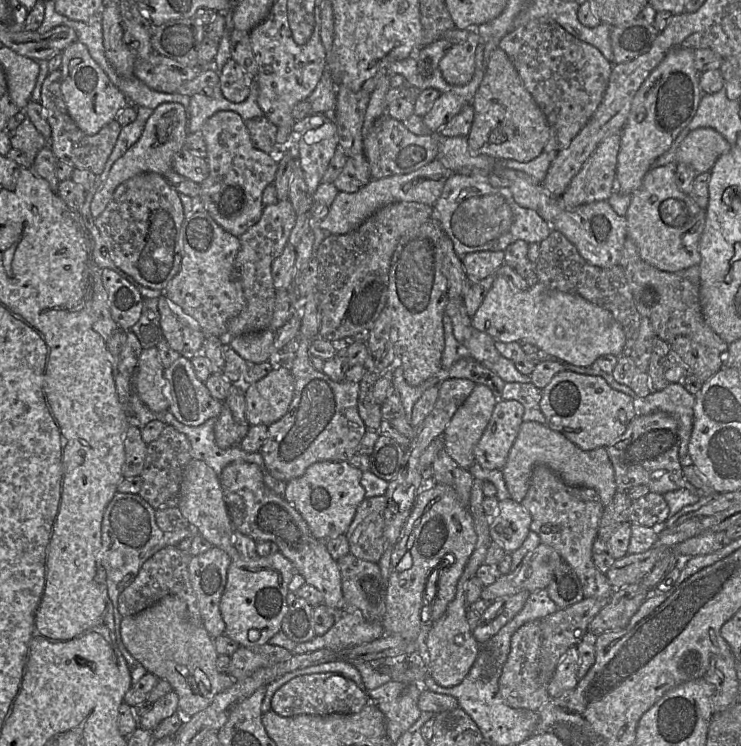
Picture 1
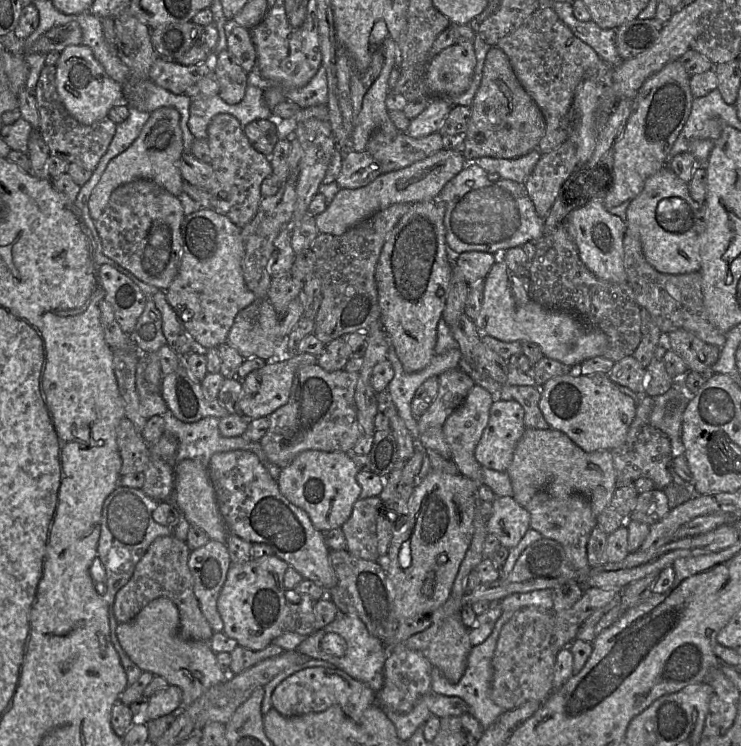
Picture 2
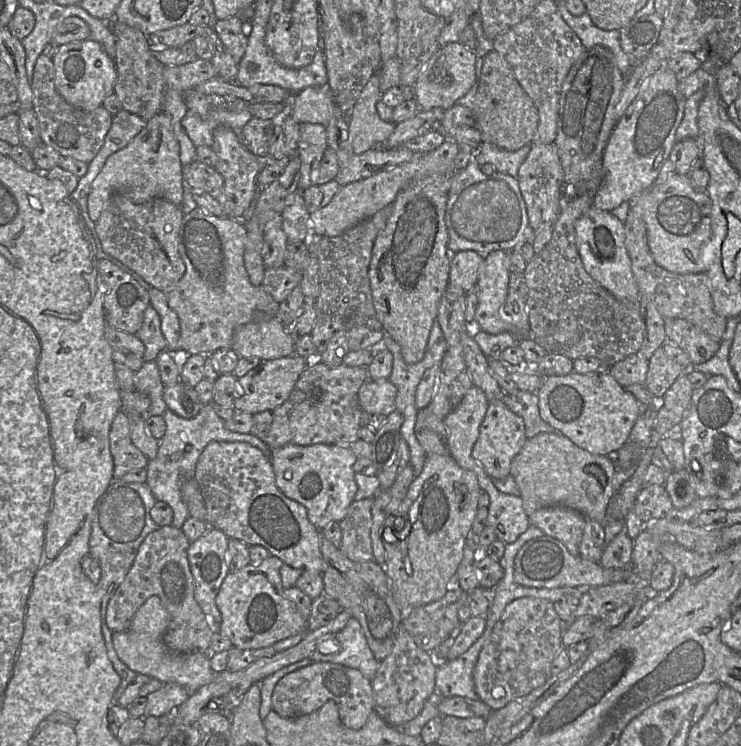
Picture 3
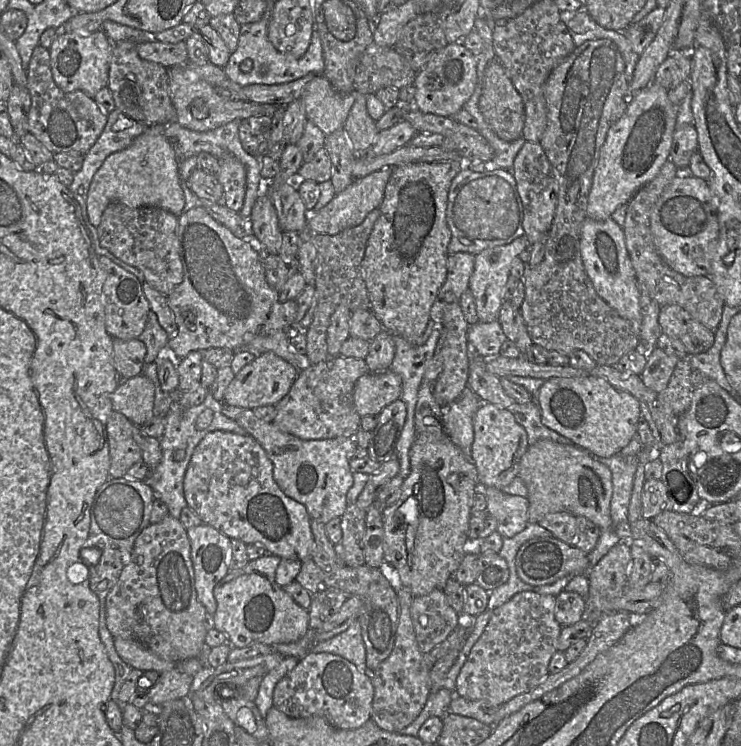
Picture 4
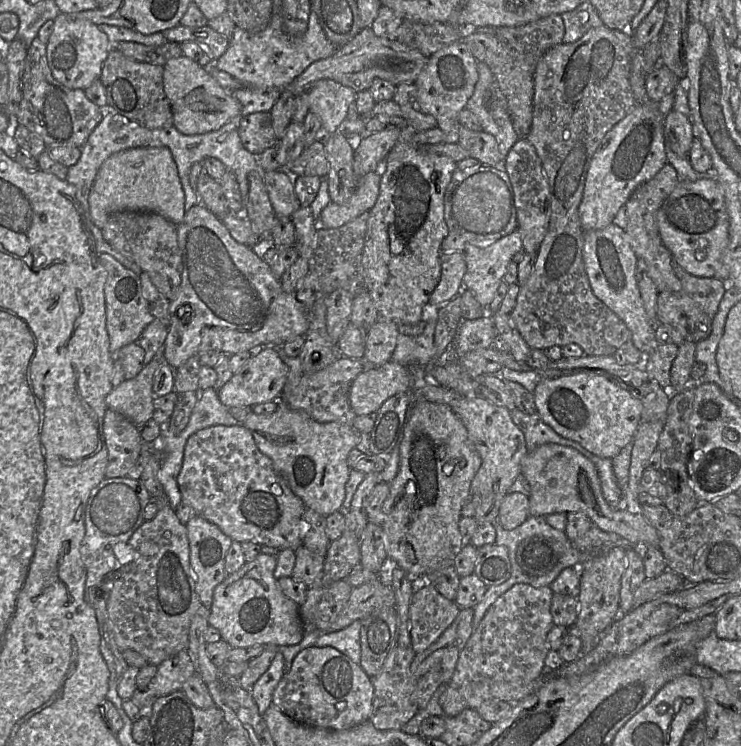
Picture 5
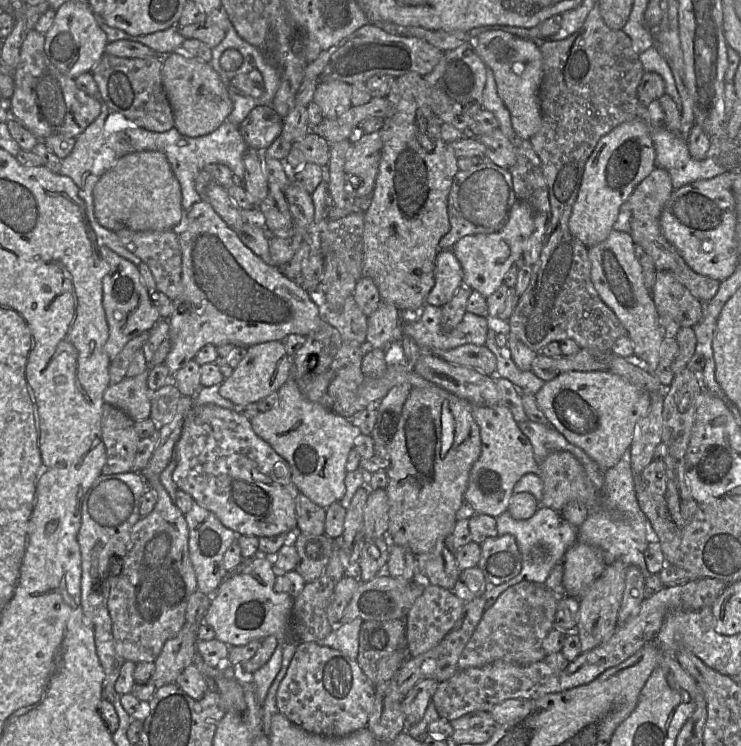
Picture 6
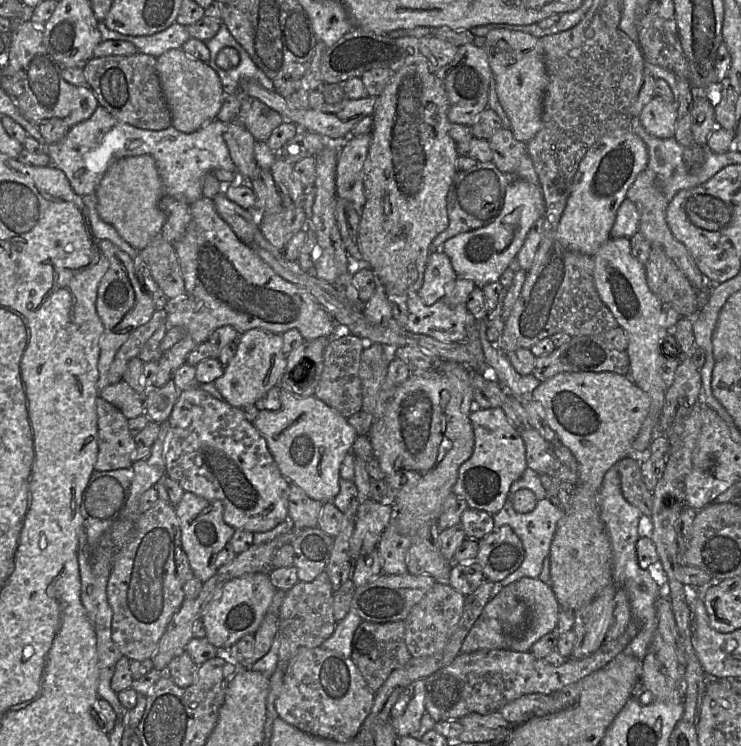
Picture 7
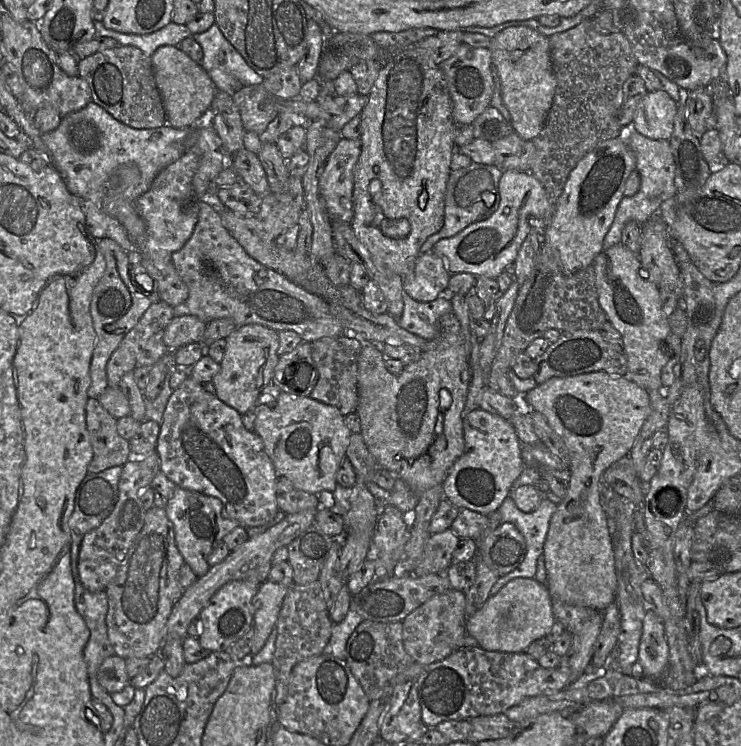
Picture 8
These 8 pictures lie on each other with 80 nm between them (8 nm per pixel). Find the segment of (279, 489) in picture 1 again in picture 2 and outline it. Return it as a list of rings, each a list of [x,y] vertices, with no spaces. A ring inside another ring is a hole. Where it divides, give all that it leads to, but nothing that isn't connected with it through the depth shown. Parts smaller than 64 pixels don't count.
[[[169,409],[162,415],[162,418],[164,419],[164,433],[172,434],[178,440],[178,450],[176,454],[177,462],[181,462],[185,459],[199,460],[205,467],[208,467],[210,459],[215,453],[234,450],[247,450],[256,454],[271,477],[278,480],[281,468],[268,460],[260,442],[248,441],[243,436],[222,436],[219,431],[219,418],[210,416],[194,423],[185,423],[178,420]]]

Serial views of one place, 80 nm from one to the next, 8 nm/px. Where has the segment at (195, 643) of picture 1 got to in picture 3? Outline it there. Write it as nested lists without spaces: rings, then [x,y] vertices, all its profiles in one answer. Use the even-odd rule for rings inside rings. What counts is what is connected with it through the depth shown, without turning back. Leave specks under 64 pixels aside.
[[[153,595],[137,609],[127,630],[112,634],[113,645],[121,661],[134,672],[157,678],[162,683],[177,683],[187,690],[188,695],[192,695],[211,682],[217,673],[211,668],[210,659],[204,652],[179,654],[168,649],[163,636],[169,622],[168,611],[160,598]]]

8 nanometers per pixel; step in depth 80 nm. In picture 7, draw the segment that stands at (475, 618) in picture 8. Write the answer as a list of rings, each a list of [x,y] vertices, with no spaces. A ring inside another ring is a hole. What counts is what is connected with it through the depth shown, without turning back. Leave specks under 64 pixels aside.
[[[538,578],[519,579],[513,583],[513,592],[528,608],[529,621],[510,649],[528,652],[536,641],[554,630],[561,606],[552,588]]]

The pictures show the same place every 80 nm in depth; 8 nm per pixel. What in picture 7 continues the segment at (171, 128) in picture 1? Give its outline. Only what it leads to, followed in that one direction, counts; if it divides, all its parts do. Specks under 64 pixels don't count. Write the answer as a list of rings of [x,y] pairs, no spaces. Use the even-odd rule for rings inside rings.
[[[152,156],[124,157],[108,169],[97,187],[97,212],[129,245],[140,251],[161,233],[166,217],[159,208],[159,202],[164,195]]]

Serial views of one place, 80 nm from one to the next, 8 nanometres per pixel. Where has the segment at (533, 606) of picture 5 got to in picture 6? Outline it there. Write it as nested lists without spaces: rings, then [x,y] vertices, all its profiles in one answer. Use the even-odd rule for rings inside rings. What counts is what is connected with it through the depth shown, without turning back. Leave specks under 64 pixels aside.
[[[521,581],[502,592],[492,606],[487,608],[471,638],[465,645],[458,669],[478,668],[497,661],[528,665],[543,661],[546,654],[542,642],[554,628],[554,621],[547,618],[544,601],[547,588],[544,584]]]

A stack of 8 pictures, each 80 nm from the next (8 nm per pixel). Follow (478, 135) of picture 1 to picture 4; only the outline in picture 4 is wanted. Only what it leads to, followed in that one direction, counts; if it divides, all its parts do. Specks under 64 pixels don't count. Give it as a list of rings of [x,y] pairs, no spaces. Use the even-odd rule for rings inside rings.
[[[497,59],[491,60],[485,69],[479,109],[500,139],[511,142],[522,137],[523,100]]]

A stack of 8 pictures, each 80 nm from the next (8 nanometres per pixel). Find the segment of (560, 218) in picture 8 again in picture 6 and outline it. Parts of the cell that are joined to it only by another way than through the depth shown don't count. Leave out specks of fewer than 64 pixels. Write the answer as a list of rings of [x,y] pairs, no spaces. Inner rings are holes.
[[[633,119],[604,135],[585,164],[580,190],[569,218],[571,234],[587,248],[606,240],[621,205],[655,168],[654,144],[645,123]]]

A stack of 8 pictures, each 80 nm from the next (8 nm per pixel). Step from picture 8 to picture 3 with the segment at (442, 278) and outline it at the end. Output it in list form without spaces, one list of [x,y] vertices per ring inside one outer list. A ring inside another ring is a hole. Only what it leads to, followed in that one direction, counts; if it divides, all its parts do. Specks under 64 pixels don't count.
[[[471,250],[453,253],[450,256],[448,285],[459,286],[464,292],[475,289],[483,260],[481,255]]]

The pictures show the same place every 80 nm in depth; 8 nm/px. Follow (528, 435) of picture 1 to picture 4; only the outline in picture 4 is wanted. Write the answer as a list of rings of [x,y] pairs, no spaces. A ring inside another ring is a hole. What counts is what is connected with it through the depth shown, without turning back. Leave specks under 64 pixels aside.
[[[548,439],[539,440],[528,446],[522,456],[518,464],[518,477],[528,491],[529,523],[538,523],[550,513],[568,512],[574,516],[586,517],[601,531],[614,527],[610,515],[611,471],[589,452],[574,445],[561,444]]]

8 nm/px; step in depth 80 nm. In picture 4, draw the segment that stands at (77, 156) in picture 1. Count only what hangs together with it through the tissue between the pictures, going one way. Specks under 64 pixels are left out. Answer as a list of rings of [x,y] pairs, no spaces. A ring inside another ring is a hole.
[[[37,45],[27,70],[27,89],[31,106],[27,118],[27,130],[53,154],[76,151],[85,155],[102,133],[108,113],[84,92],[62,91],[54,82],[50,69],[49,50]]]

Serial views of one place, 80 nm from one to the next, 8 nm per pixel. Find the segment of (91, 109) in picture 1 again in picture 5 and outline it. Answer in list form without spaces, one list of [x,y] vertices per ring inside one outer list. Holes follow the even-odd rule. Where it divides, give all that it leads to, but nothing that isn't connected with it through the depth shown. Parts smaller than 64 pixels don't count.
[[[60,13],[54,19],[53,31],[46,45],[47,61],[59,83],[70,89],[85,90],[99,80],[103,63],[112,47],[107,35],[97,25]]]

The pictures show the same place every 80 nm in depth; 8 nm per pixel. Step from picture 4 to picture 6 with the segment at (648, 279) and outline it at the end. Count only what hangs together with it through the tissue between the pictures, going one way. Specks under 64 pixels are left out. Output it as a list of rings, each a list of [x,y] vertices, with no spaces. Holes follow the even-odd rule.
[[[655,168],[635,187],[628,198],[631,209],[630,236],[634,245],[641,246],[652,258],[656,271],[668,272],[673,275],[678,282],[686,287],[705,306],[716,295],[720,281],[698,274],[689,268],[675,247],[666,240],[660,227],[662,209],[670,199],[673,191],[670,174],[663,168]]]

